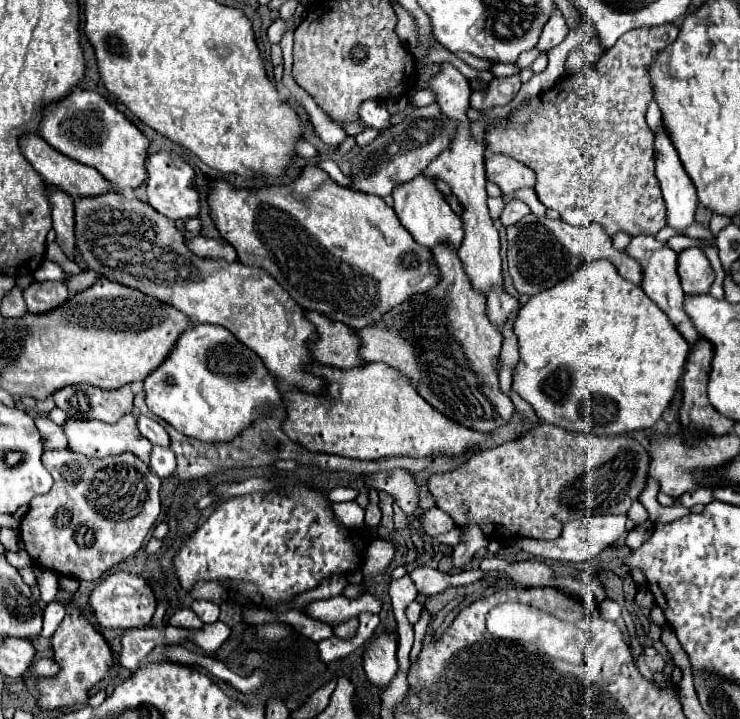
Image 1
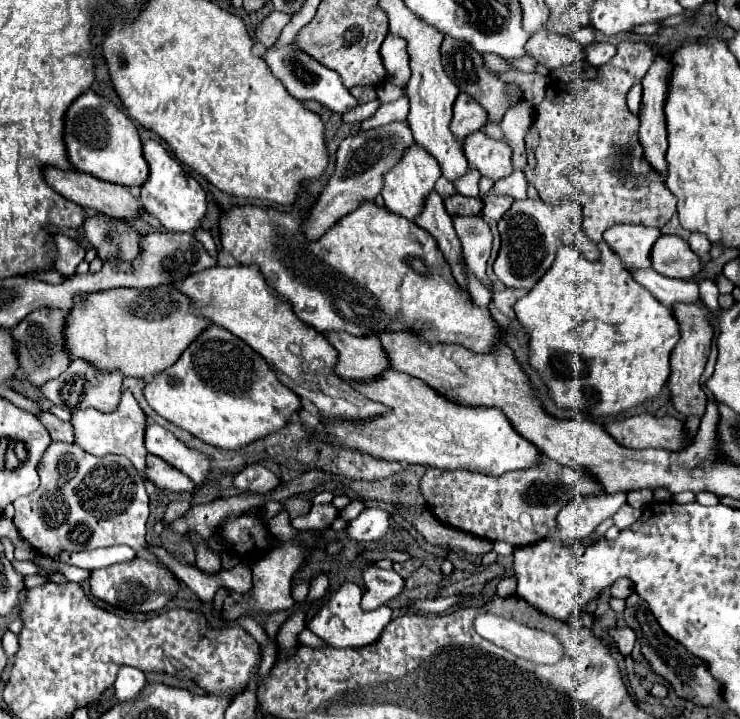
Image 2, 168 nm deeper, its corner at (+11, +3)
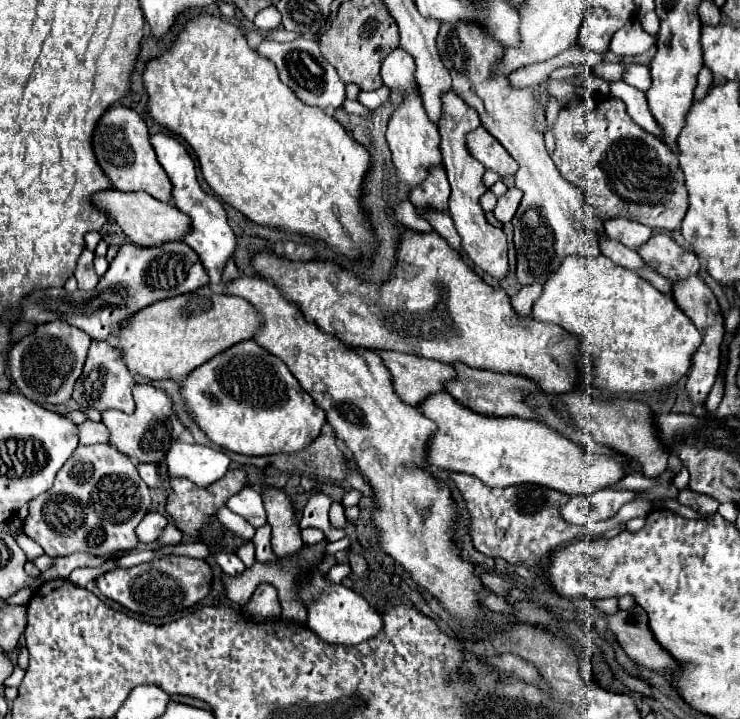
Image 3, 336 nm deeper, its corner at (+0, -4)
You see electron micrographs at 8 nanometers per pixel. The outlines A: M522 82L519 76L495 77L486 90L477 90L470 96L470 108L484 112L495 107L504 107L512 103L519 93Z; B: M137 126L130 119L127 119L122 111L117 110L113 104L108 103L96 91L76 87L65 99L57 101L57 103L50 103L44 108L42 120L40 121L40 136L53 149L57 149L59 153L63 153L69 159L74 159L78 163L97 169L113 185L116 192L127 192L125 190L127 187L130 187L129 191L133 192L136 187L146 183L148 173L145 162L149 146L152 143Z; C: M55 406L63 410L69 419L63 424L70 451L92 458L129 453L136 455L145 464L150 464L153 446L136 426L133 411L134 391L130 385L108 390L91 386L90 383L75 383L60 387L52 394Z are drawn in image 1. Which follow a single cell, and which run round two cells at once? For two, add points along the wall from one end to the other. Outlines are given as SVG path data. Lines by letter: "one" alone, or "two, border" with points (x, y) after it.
A: one
B: one
C: two, border (131, 413), (126, 412), (115, 422), (111, 423), (97, 418), (69, 418)

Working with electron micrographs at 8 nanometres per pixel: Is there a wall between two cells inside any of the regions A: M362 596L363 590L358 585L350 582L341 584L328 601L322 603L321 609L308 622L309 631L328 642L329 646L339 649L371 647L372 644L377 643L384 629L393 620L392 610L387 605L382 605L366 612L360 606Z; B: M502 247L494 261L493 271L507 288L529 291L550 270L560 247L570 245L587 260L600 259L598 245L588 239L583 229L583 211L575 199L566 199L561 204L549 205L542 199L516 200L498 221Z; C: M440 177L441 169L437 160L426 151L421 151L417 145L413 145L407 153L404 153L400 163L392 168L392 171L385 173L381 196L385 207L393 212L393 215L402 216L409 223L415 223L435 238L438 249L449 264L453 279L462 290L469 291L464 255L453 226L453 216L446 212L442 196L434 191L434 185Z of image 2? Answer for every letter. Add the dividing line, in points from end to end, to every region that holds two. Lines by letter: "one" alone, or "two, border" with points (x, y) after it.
A: one
B: one
C: two, border (433, 190), (427, 196), (423, 209), (415, 222)

